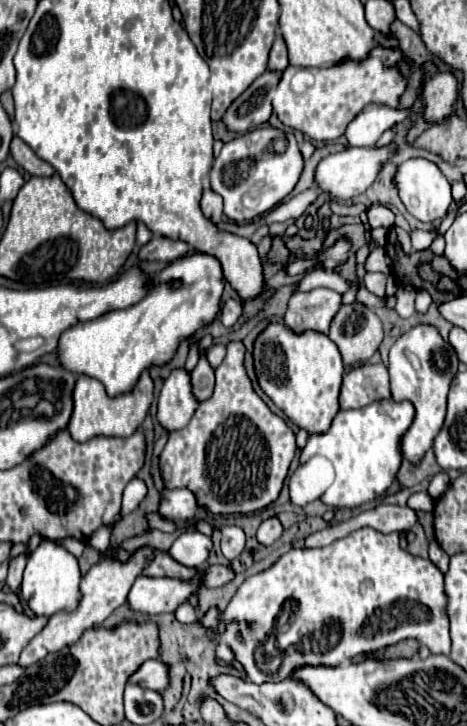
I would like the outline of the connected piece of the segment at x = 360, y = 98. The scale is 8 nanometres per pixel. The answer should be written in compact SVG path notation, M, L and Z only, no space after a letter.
M376 48L372 50L372 56L360 64L344 62L332 68L312 67L308 70L288 65L280 76L278 90L272 100L272 110L284 126L300 130L314 140L336 140L344 134L346 126L354 120L356 114L362 112L364 106L372 102L380 102L392 108L398 106L398 100L406 88L406 80L398 68L388 72L384 70L382 60L386 56L388 50Z

